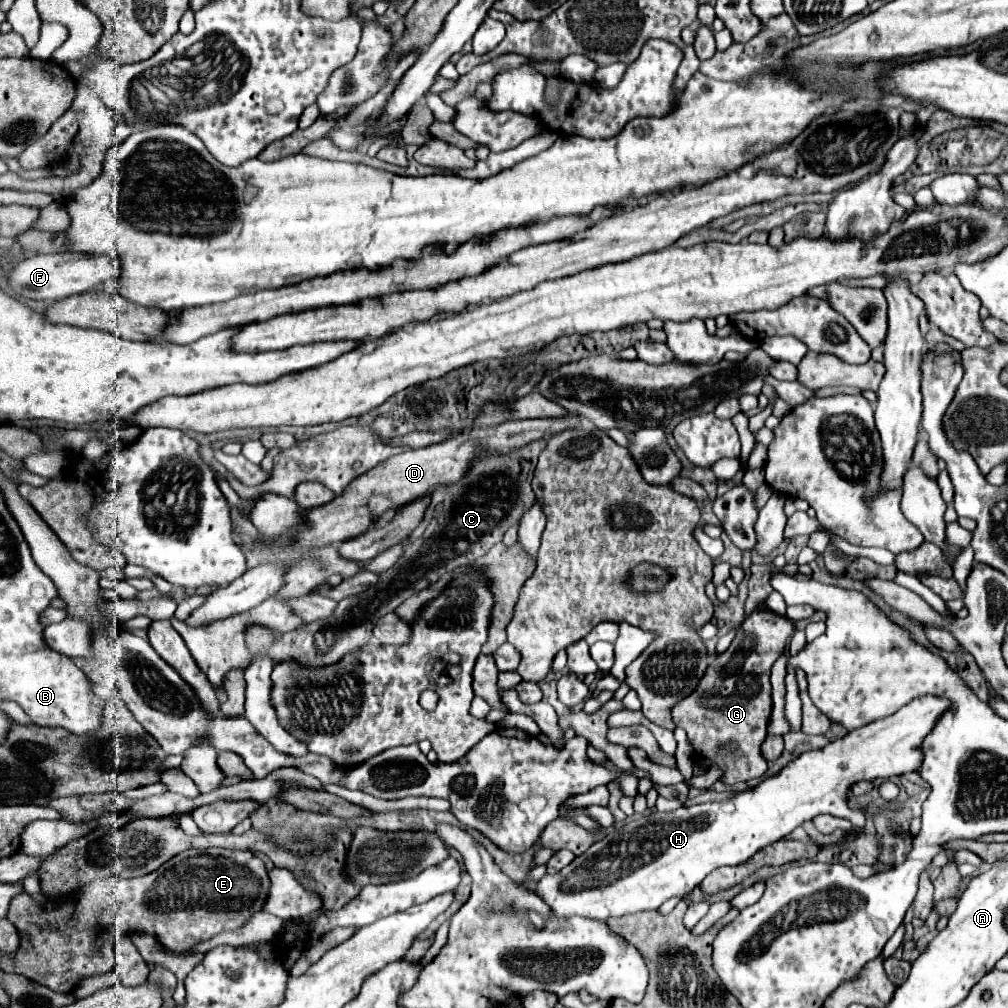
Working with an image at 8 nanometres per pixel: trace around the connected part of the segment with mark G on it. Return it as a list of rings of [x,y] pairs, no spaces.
[[[770,609],[754,611],[738,627],[728,651],[708,665],[694,693],[670,709],[674,725],[688,733],[688,739],[696,749],[696,761],[708,767],[716,763],[722,765],[726,771],[722,781],[726,785],[758,779],[768,769],[760,747],[766,739],[766,725],[772,713],[770,667],[784,651],[790,635],[790,619],[776,615]]]

